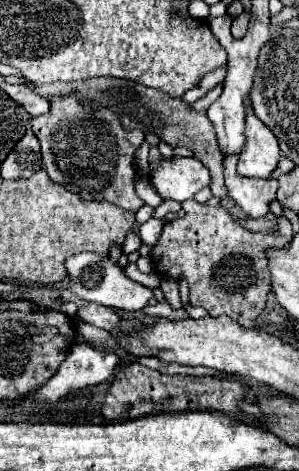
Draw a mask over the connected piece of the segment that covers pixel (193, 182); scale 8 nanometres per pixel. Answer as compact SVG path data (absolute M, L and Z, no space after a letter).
M178 158L164 160L152 172L152 186L166 199L184 202L194 198L202 188L210 184L208 168L196 158Z

